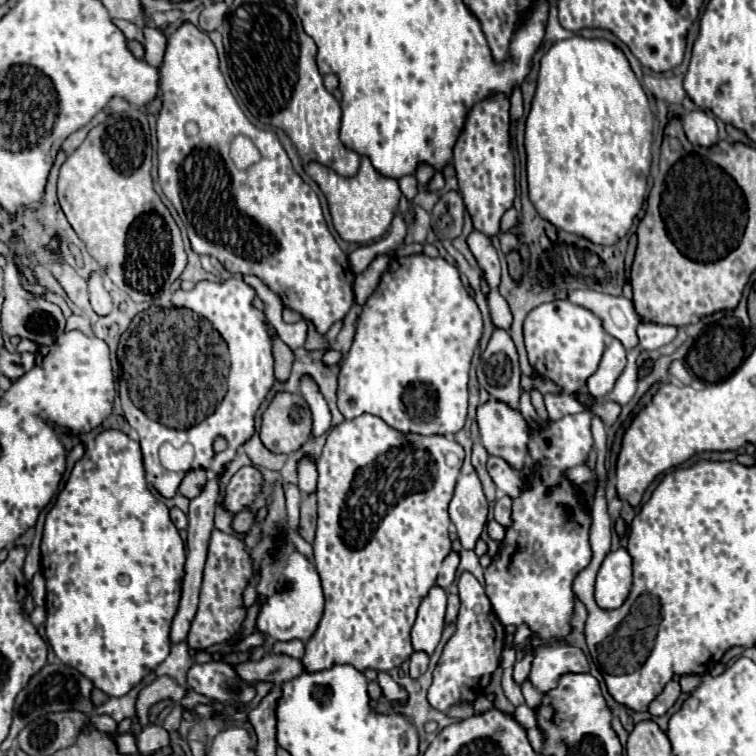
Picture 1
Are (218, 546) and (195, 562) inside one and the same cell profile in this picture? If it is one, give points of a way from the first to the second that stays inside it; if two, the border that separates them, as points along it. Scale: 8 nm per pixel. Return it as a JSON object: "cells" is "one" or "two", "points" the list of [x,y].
{"cells":"two","points":[[186,641],[192,620],[198,609],[209,537],[215,530]]}

